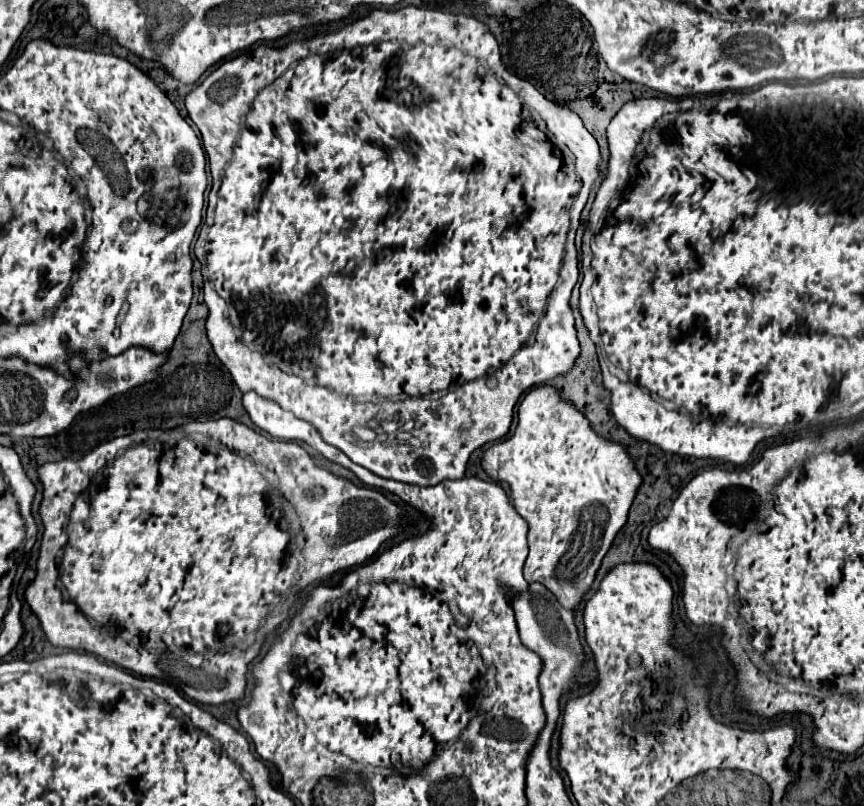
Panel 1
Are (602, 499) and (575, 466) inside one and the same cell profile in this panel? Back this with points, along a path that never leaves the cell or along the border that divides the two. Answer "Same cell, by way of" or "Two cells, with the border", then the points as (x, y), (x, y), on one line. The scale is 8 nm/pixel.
Same cell, by way of (588, 480)

